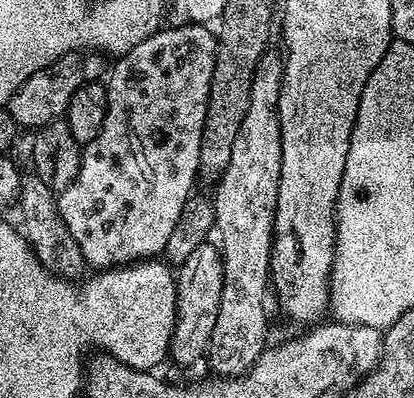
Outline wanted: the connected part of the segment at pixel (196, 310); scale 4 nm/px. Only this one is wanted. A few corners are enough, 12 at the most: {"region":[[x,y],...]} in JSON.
{"region":[[197,246],[177,272],[170,359],[208,355],[223,254]]}

